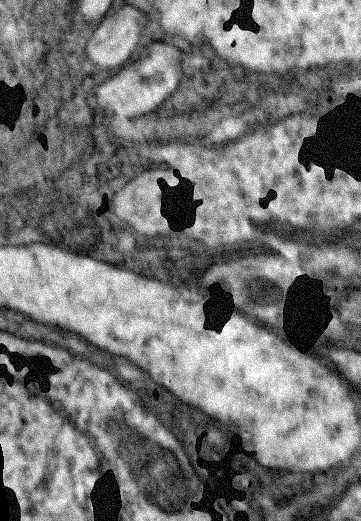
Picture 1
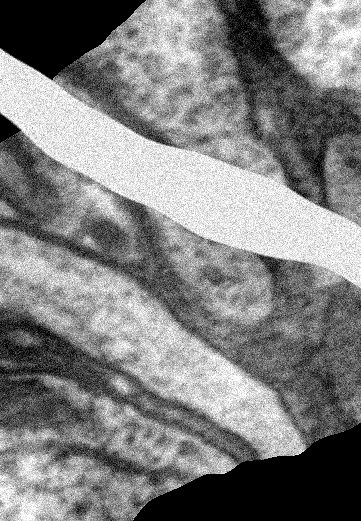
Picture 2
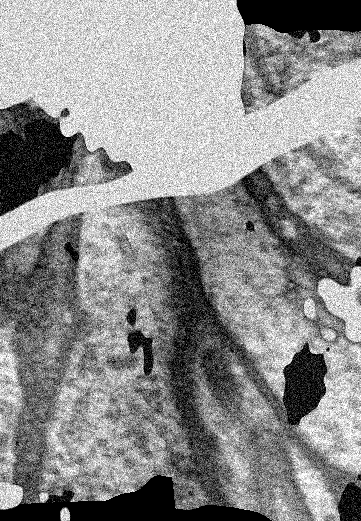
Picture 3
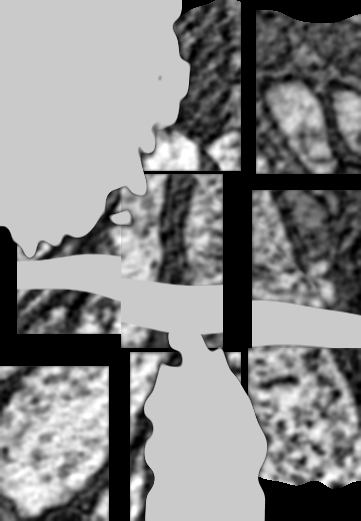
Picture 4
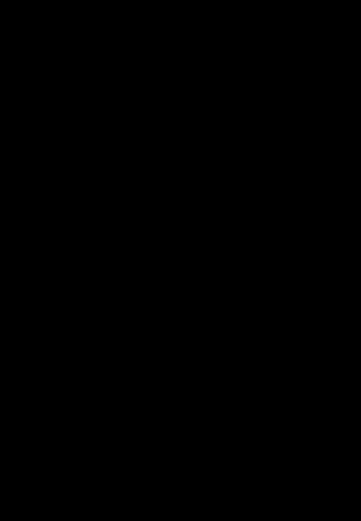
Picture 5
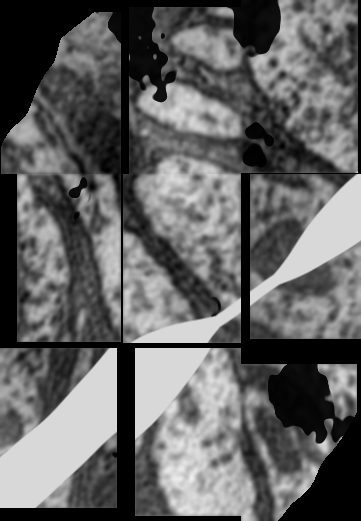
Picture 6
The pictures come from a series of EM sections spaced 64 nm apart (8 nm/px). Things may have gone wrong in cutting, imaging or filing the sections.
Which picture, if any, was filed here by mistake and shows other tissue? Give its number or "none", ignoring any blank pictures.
none

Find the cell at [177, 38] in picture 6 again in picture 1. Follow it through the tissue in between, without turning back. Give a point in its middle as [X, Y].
[119, 34]

